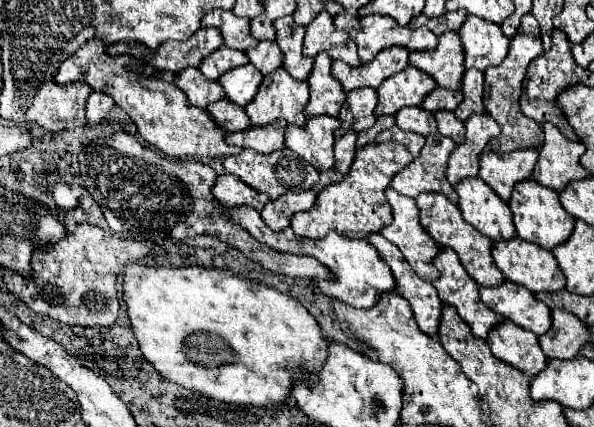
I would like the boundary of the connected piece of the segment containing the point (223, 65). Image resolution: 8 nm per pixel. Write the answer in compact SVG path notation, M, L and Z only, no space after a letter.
M219 47L215 53L211 53L209 57L205 57L205 61L201 63L201 73L205 77L209 77L211 81L219 79L223 73L231 71L231 69L237 69L241 65L245 65L249 59L245 57L245 53L241 51L235 51L235 49L229 49L229 47Z

